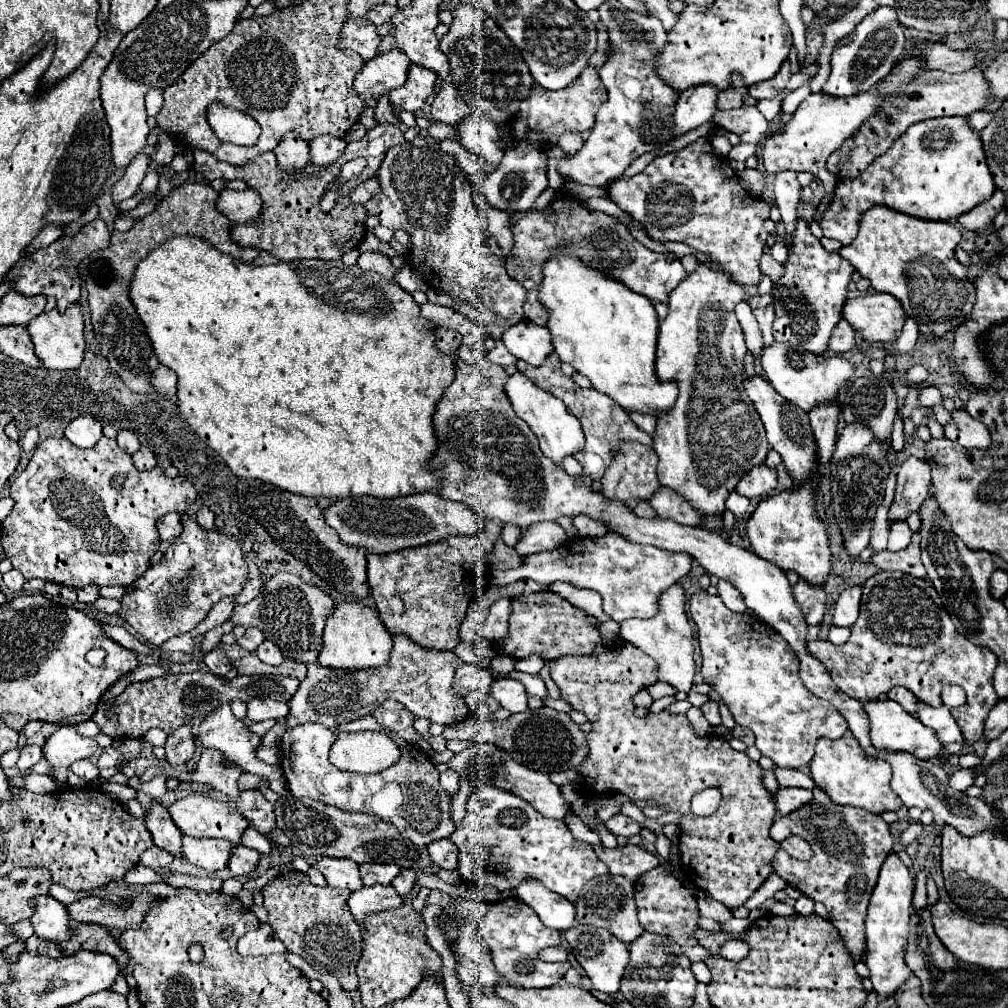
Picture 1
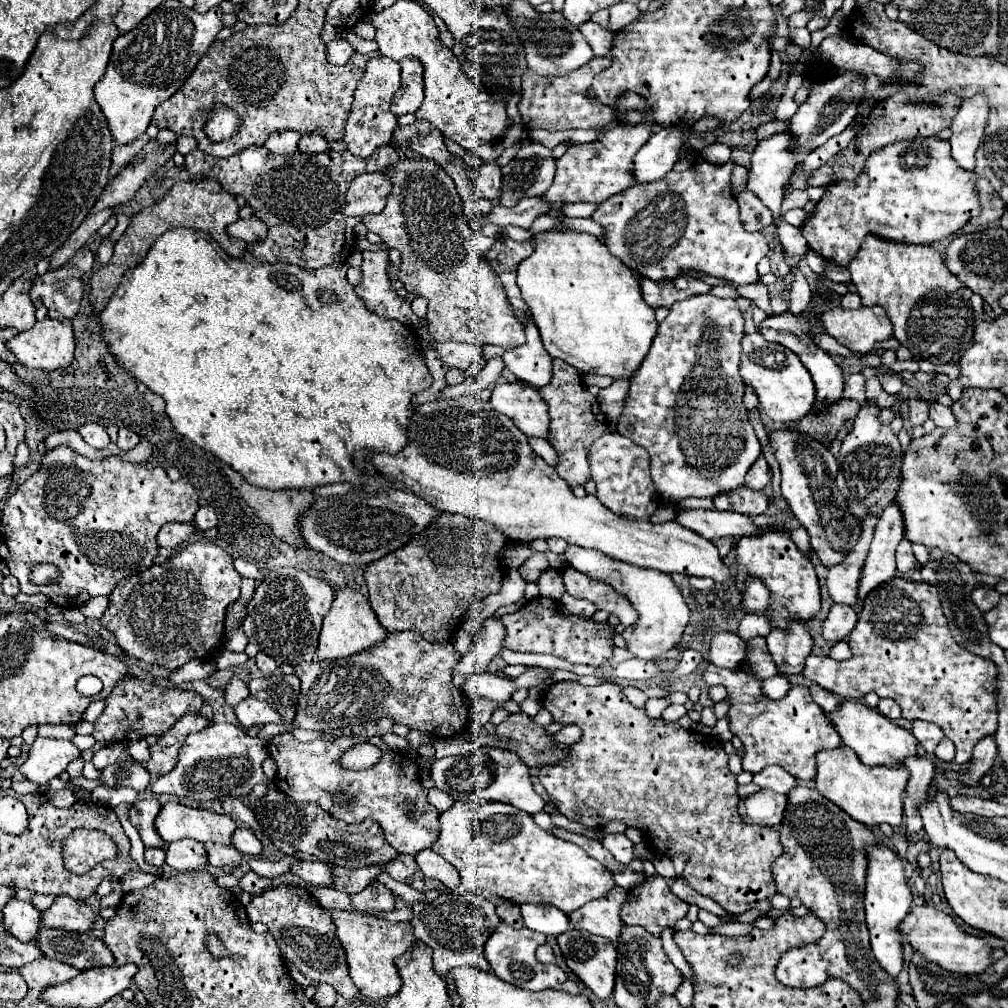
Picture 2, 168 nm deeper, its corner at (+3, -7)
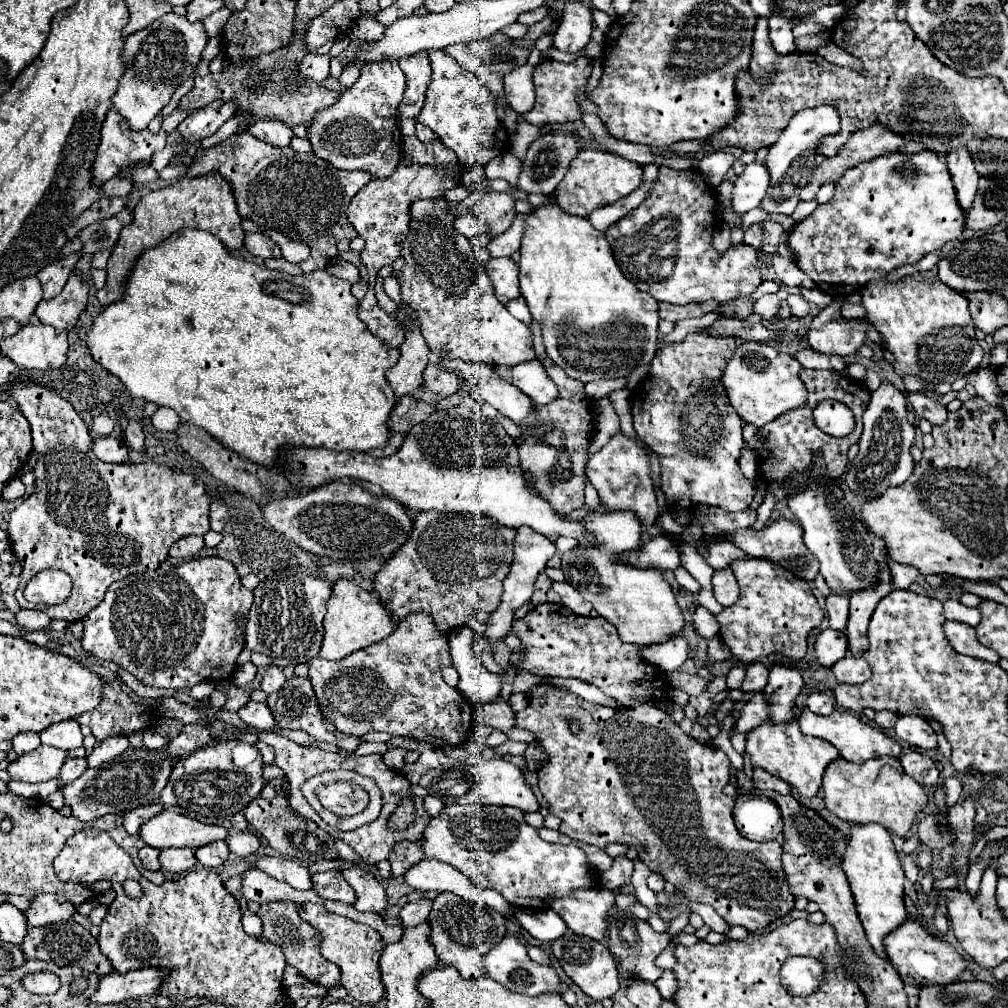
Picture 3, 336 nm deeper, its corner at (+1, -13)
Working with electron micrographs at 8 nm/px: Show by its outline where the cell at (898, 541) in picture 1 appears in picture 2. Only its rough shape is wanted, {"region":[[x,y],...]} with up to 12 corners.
{"region":[[898,544],[896,562],[900,574],[916,568],[912,544]]}

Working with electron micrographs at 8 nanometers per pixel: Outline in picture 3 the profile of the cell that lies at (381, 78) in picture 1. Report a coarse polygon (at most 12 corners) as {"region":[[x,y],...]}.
{"region":[[396,60],[366,64],[310,126],[314,154],[390,176],[402,156]]}

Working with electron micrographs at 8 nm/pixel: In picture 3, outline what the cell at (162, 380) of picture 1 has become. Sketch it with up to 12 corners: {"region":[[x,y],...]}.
{"region":[[160,406],[152,424],[160,432],[174,432],[180,418],[172,408]]}

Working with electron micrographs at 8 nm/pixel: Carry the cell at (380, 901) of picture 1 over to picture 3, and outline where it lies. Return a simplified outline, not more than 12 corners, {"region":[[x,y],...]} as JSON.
{"region":[[346,868],[346,882],[356,890],[354,908],[382,914],[386,890],[362,868]]}

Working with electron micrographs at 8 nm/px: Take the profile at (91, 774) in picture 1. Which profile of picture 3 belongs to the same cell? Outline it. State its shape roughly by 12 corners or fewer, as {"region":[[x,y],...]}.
{"region":[[68,758],[60,782],[74,782],[88,768],[86,758]]}

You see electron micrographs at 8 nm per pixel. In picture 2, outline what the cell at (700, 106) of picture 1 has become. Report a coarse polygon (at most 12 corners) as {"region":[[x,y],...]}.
{"region":[[692,122],[660,128],[634,156],[638,184],[672,170]]}

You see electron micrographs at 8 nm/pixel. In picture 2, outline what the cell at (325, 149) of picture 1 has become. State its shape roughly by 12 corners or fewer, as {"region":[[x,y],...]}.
{"region":[[306,134],[298,142],[300,152],[326,152],[330,148],[322,136]]}

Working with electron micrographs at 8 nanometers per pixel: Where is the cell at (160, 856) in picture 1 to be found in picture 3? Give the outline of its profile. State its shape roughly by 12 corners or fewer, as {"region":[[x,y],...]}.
{"region":[[144,846],[138,852],[146,870],[160,870],[160,850]]}

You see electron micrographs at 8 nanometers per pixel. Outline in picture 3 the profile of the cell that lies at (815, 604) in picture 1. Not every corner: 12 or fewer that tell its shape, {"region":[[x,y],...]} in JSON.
{"region":[[772,664],[764,688],[770,720],[790,720],[802,690],[794,664]]}

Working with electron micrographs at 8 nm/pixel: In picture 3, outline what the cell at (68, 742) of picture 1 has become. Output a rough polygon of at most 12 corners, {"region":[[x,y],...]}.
{"region":[[40,746],[8,766],[12,780],[60,776],[68,752]]}

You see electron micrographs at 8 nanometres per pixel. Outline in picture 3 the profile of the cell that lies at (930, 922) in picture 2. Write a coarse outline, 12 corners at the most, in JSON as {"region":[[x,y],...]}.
{"region":[[920,920],[884,938],[892,966],[914,986],[950,984],[968,968]]}

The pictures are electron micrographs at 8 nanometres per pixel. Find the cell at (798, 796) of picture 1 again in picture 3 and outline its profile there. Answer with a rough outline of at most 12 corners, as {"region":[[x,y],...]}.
{"region":[[740,796],[734,822],[750,840],[776,840],[778,804],[766,796]]}

